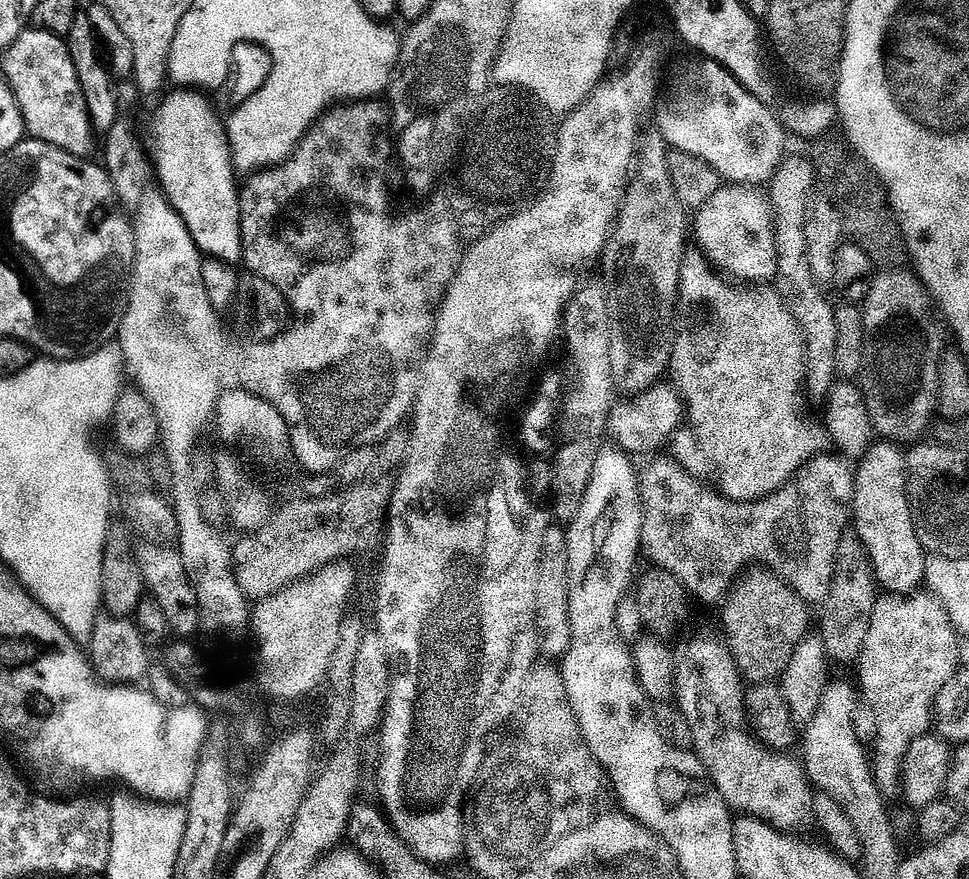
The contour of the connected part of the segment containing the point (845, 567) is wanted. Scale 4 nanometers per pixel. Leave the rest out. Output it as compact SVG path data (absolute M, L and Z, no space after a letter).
M845 535L836 551L836 573L832 579L832 589L828 591L828 599L822 605L824 621L818 628L818 634L824 640L833 661L859 661L860 651L864 649L872 625L872 611L878 603L876 588L878 589L878 581L864 545L855 535Z

